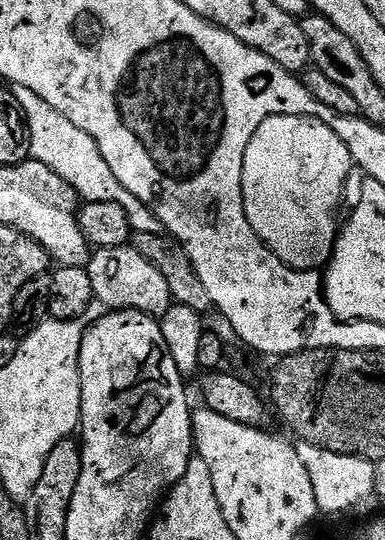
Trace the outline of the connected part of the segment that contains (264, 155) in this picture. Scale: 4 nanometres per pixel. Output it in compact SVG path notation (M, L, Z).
M320 115L296 119L272 119L254 137L246 157L246 203L252 227L256 227L268 245L268 255L280 259L289 271L321 272L334 256L334 240L340 230L338 206L350 179L352 160L348 145L340 141L339 131Z

